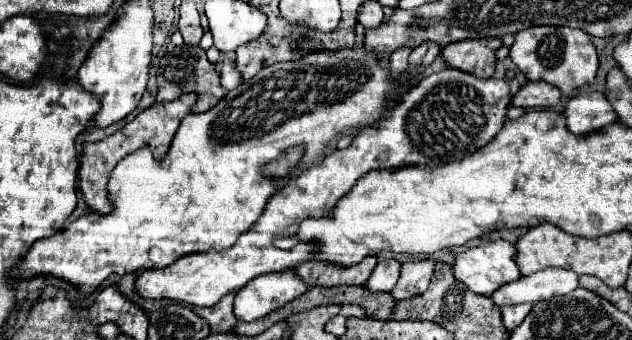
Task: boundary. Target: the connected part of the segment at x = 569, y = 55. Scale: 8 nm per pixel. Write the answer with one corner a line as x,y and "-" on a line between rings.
538,25
516,33
516,41
510,47
510,59
518,65
530,81
546,81
556,85
564,95
574,93
578,87
594,83
598,73
598,51
588,33
570,27

